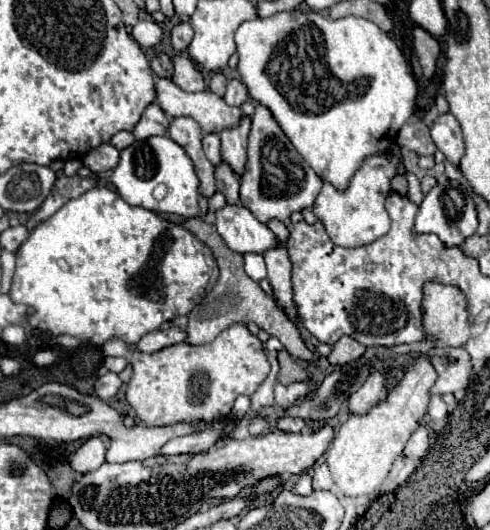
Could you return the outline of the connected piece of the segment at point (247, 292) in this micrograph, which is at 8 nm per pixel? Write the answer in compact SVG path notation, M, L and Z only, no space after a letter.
M191 217L185 219L181 223L187 231L195 233L215 255L215 261L219 265L219 277L217 283L213 285L211 293L207 293L207 297L189 313L189 325L187 325L187 341L193 345L201 345L201 343L211 343L223 329L235 325L235 323L255 323L259 329L265 329L269 335L277 337L285 349L295 357L295 359L303 359L309 361L311 359L311 351L307 351L307 347L303 345L299 331L295 327L295 323L291 319L287 319L287 315L275 307L275 299L271 295L267 295L251 277L247 277L247 273L243 271L243 255L235 253L231 249L227 249L227 243L219 237L219 233L215 231L213 225L205 223L201 217Z

